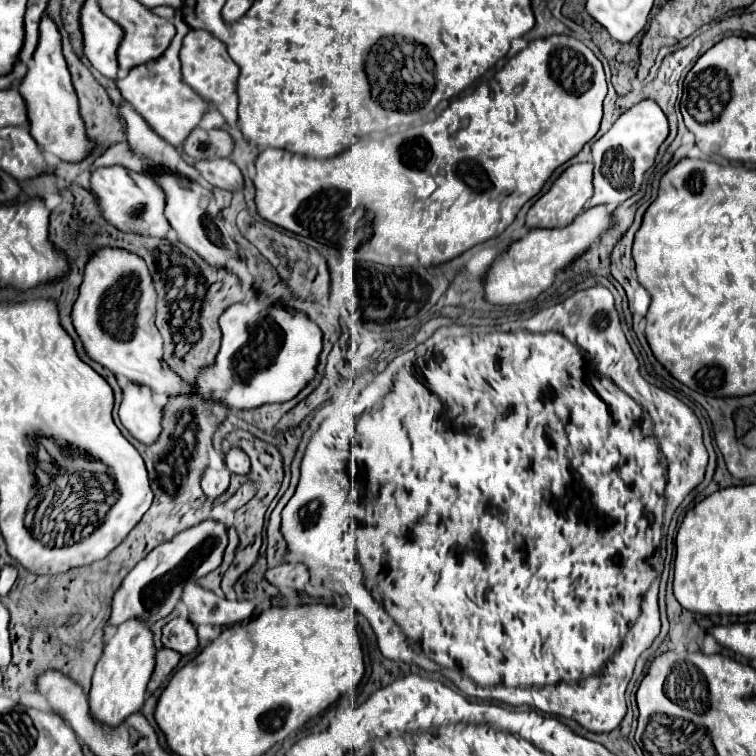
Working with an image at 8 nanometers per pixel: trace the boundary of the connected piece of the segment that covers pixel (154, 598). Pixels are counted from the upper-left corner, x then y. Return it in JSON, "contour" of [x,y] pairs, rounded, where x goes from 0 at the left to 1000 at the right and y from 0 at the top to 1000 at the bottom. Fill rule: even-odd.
{"contour":[[[272,688],[262,696],[254,696],[228,714],[206,722],[190,741],[185,741],[164,765],[161,775],[156,778],[151,796],[148,796],[148,815],[143,828],[156,828],[169,817],[190,817],[196,823],[209,823],[212,817],[222,815],[230,802],[238,796],[241,775],[251,767],[265,767],[275,757],[291,749],[296,725],[302,720],[299,698],[291,690]]]}

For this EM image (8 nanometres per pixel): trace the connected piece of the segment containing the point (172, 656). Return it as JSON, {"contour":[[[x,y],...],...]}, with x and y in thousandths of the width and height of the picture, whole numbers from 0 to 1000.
{"contour":[[[225,857],[209,860],[206,884],[204,884],[204,892],[201,892],[198,902],[196,902],[196,915],[198,918],[204,918],[214,907],[214,902],[225,894],[225,889],[235,881],[235,876],[238,876],[238,865],[235,862],[230,862]]]}

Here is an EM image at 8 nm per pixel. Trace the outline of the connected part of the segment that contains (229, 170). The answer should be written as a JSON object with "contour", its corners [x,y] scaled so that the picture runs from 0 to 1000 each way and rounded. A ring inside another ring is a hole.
{"contour":[[[291,209],[291,212],[262,212],[262,214],[257,214],[257,222],[280,246],[286,246],[286,249],[296,249],[296,251],[312,254],[312,251],[317,251],[323,246],[320,228],[302,209]]]}

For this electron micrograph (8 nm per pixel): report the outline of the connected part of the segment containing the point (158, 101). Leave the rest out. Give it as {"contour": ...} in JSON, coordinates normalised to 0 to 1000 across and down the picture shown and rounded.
{"contour":[[[233,12],[229,32],[233,37],[233,46],[230,53],[225,56],[225,61],[220,63],[220,69],[212,77],[206,77],[206,79],[201,79],[196,85],[185,85],[185,87],[175,90],[167,103],[153,106],[153,114],[156,114],[159,124],[161,124],[161,130],[172,140],[177,140],[177,146],[196,161],[196,167],[212,183],[217,183],[230,196],[238,196],[241,188],[246,185],[246,180],[254,175],[254,169],[259,169],[262,161],[267,159],[270,148],[275,146],[275,138],[249,111],[243,111],[241,98],[238,98],[235,66],[241,62],[243,48],[251,40],[242,25],[238,12]]]}

